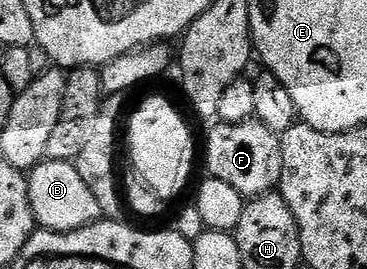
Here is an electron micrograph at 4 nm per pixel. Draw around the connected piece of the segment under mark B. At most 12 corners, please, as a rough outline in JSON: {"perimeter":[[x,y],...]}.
{"perimeter":[[73,162],[28,171],[33,221],[71,232],[102,217]]}

